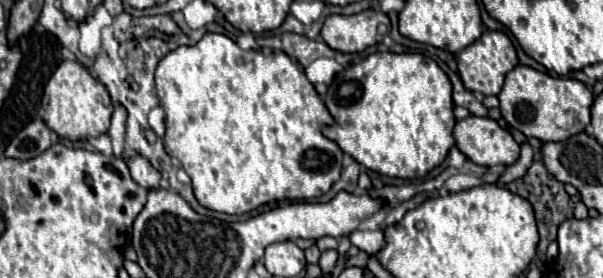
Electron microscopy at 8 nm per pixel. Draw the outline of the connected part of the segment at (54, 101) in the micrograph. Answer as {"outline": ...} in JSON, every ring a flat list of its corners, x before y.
{"outline":[[63,61,55,69,43,89,41,109,45,125,67,139,89,139,105,133,113,115,109,93,105,93,105,87,79,61]]}

